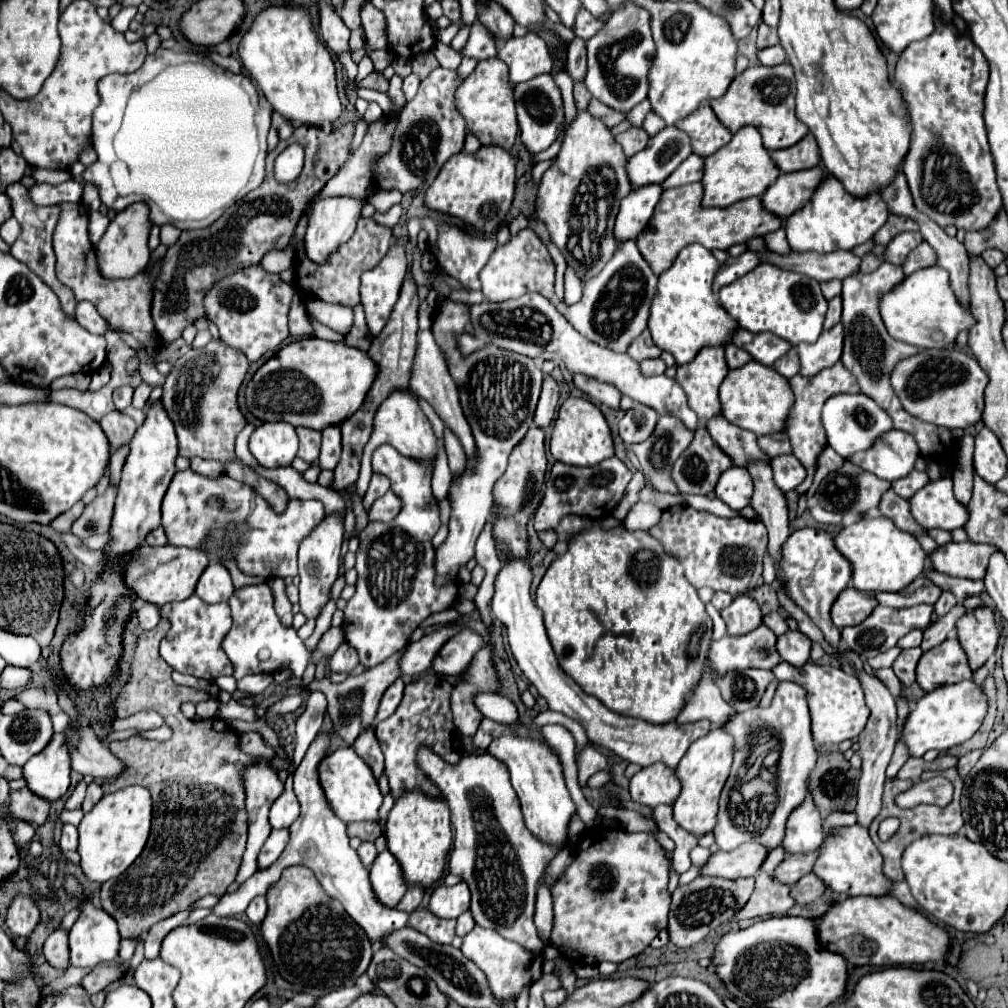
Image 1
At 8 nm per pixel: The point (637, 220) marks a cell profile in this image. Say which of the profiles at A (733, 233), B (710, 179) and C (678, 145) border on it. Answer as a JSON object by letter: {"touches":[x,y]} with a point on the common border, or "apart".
{"A":{"touches":[651,216]},"B":"apart","C":{"touches":[646,184]}}

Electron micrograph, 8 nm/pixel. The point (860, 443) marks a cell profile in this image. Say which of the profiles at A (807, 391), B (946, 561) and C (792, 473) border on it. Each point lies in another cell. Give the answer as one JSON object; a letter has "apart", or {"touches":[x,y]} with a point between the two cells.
{"A":{"touches":[824,405]},"B":"apart","C":"apart"}

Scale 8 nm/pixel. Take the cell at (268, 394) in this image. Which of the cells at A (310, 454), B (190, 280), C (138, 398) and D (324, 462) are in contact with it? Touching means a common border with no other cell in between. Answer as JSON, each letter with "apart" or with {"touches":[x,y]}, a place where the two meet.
{"A":{"touches":[309,428]},"B":"apart","C":"apart","D":{"touches":[329,426]}}

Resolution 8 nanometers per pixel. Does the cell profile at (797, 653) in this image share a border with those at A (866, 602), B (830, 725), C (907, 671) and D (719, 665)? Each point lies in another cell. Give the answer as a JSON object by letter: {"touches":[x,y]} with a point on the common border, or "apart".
{"A":"apart","B":{"touches":[794,664]},"C":"apart","D":{"touches":[776,648]}}

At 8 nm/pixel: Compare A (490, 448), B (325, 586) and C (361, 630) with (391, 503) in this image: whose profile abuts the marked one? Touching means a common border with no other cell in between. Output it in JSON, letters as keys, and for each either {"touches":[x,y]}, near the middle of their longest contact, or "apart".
{"A":"apart","B":"apart","C":{"touches":[397,514]}}

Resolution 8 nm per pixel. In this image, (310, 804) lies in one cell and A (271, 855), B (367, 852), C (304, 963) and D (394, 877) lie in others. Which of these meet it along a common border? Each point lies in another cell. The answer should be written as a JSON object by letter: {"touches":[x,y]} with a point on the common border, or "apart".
{"A":{"touches":[280,853]},"B":{"touches":[360,860]},"C":{"touches":[328,896]},"D":{"touches":[374,893]}}

